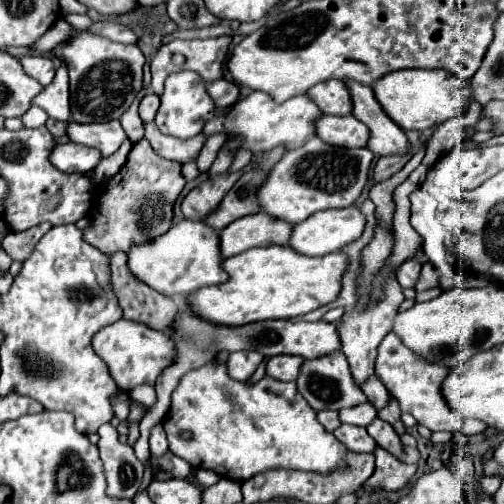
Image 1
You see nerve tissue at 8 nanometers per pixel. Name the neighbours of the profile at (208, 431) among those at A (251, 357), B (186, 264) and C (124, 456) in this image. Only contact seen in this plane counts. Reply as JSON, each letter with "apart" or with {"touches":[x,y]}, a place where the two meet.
{"A":{"touches":[231,376]},"B":"apart","C":"apart"}

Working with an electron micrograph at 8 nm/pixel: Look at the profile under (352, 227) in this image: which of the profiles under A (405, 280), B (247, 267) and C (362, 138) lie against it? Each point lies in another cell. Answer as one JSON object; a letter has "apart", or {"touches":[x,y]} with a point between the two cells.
{"A":"apart","B":{"touches":[309,255]},"C":"apart"}

